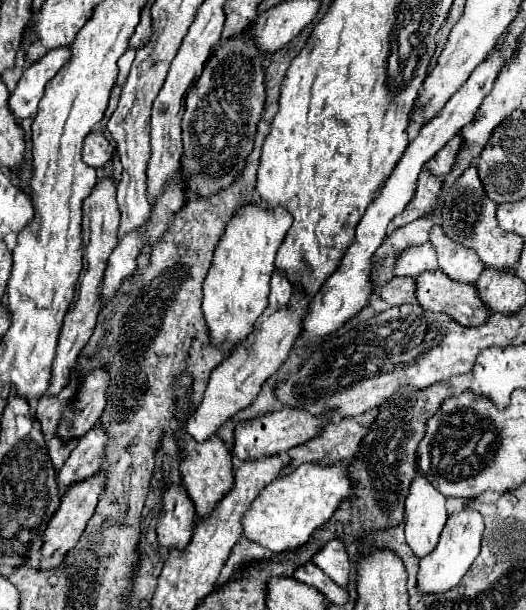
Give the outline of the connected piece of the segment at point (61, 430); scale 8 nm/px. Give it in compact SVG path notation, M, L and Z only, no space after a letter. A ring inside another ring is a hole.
M92 369L88 373L82 385L82 397L78 397L78 409L74 409L74 413L62 413L58 421L54 435L60 443L66 445L72 439L80 439L98 423L108 401L110 385L110 375L104 369ZM66 421L70 421L70 425L66 425ZM62 437L70 437L70 441L62 441Z

